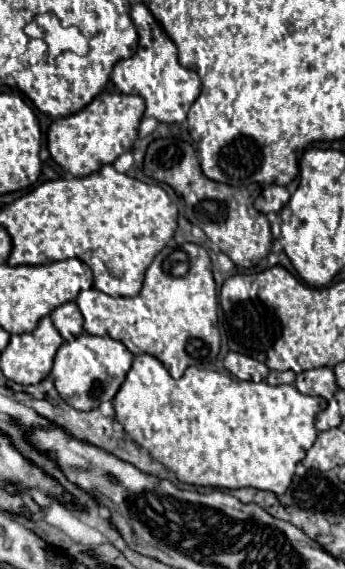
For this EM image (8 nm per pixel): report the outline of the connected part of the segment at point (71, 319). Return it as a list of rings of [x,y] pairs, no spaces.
[[[66,302],[58,308],[52,310],[50,314],[54,328],[60,332],[60,336],[64,340],[74,340],[76,336],[82,334],[82,326],[84,326],[84,318],[76,306],[76,302]]]

